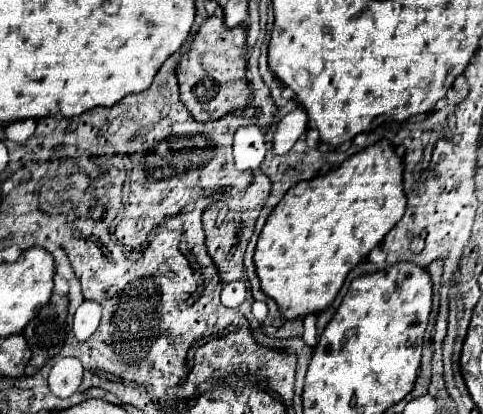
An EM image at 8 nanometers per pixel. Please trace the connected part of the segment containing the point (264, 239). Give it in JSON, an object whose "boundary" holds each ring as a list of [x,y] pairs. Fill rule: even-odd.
{"boundary":[[[381,140],[365,150],[349,156],[341,166],[331,168],[327,174],[311,178],[311,182],[299,182],[285,192],[285,198],[277,204],[277,210],[267,218],[255,248],[255,270],[261,280],[261,290],[271,296],[285,318],[303,318],[325,310],[343,286],[345,276],[357,266],[397,224],[405,212],[403,192],[403,158],[395,154],[395,146],[389,140]]]}

